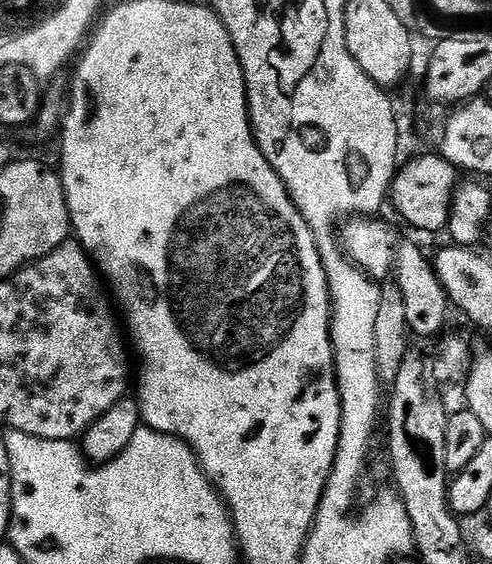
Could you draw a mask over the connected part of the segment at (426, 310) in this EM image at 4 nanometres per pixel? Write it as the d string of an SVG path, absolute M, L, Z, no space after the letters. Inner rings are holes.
M358 215L355 216L353 219L347 220L345 224L341 226L342 229L342 246L340 246L341 252L344 254L345 257L347 257L353 265L358 266L358 268L363 269L367 273L369 277L373 277L375 279L386 279L382 277L386 277L390 273L390 268L393 267L394 265L394 277L393 280L398 284L400 287L400 291L404 295L404 308L406 308L406 312L408 314L408 323L410 324L410 331L411 334L416 338L418 337L434 337L437 335L438 332L441 331L442 328L445 327L446 325L446 316L449 315L449 313L452 313L452 306L450 303L449 297L446 296L446 288L442 286L440 283L440 279L436 275L436 271L434 270L431 258L429 256L425 257L424 254L421 253L420 250L417 249L416 246L414 245L402 245L398 249L398 254L395 255L394 257L394 244L397 243L398 237L396 234L394 234L394 229L390 225L385 225L384 222L382 221L374 221L378 219L371 219L369 216L366 215Z

